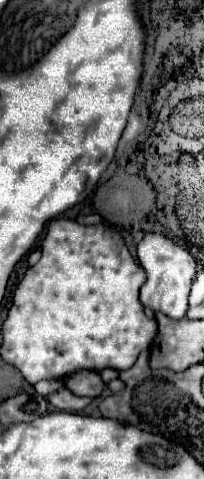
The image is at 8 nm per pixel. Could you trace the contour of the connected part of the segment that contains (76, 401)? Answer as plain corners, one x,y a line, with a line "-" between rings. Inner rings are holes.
62,386
60,390
48,394
48,402
58,408
58,410
66,410
66,412
80,412
90,400
88,398
80,398
76,394
72,394
66,386

